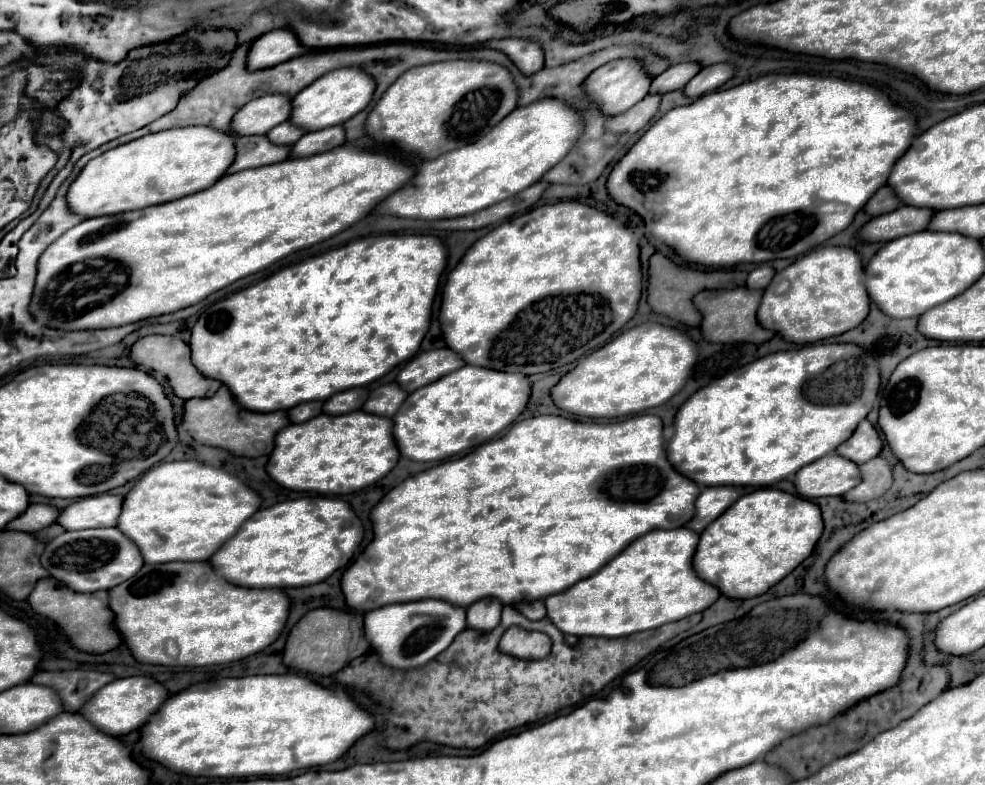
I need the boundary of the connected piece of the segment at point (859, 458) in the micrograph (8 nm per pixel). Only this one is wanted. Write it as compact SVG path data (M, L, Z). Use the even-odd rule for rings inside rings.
M861 421L861 425L857 427L857 433L853 433L853 437L849 437L849 441L845 441L845 445L837 447L837 453L841 453L841 457L849 457L855 463L865 463L873 457L877 457L883 449L883 441L879 437L879 431L873 427L871 421Z

